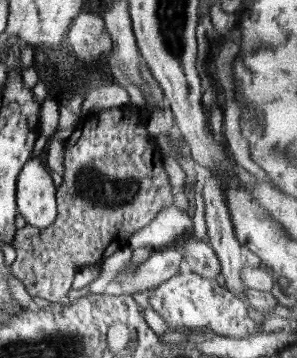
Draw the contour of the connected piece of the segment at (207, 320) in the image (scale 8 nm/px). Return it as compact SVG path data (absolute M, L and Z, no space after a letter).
M188 269L182 270L175 277L160 283L146 293L150 306L157 311L170 330L200 329L223 338L247 338L251 334L266 330L264 325L258 324L249 317L248 305L243 299L233 295L227 287L217 284L215 280L204 278Z

